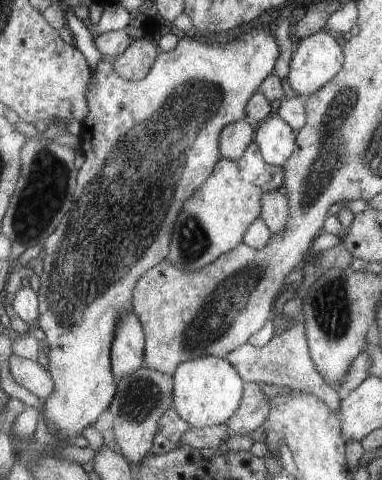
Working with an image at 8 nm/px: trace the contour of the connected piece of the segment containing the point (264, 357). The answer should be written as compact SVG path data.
M309 258L302 263L301 269L304 279L297 292L283 304L283 312L281 314L287 318L294 319L295 325L281 335L273 337L261 348L254 347L254 345L248 342L229 353L226 359L230 360L239 369L240 375L243 375L247 382L275 383L279 386L288 386L294 390L302 390L303 392L317 395L322 401L330 405L337 414L342 415L344 397L341 391L336 389L325 378L325 375L318 370L317 363L314 361L311 352L307 332L304 303L308 293L310 293L310 289L312 289L312 285L318 280L317 270L311 265Z

